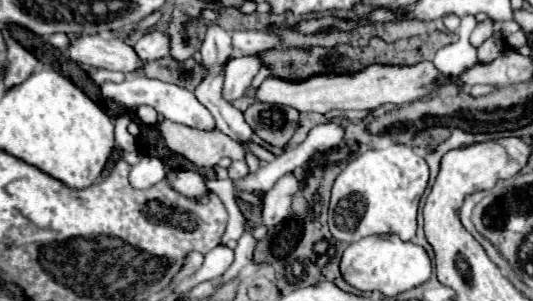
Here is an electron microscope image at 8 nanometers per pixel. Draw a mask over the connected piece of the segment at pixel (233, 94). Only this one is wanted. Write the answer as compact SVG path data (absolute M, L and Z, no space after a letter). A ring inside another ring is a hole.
M242 54L232 58L226 64L226 80L224 80L224 98L228 102L244 96L244 90L250 86L252 78L258 74L262 68L264 60L260 54Z

